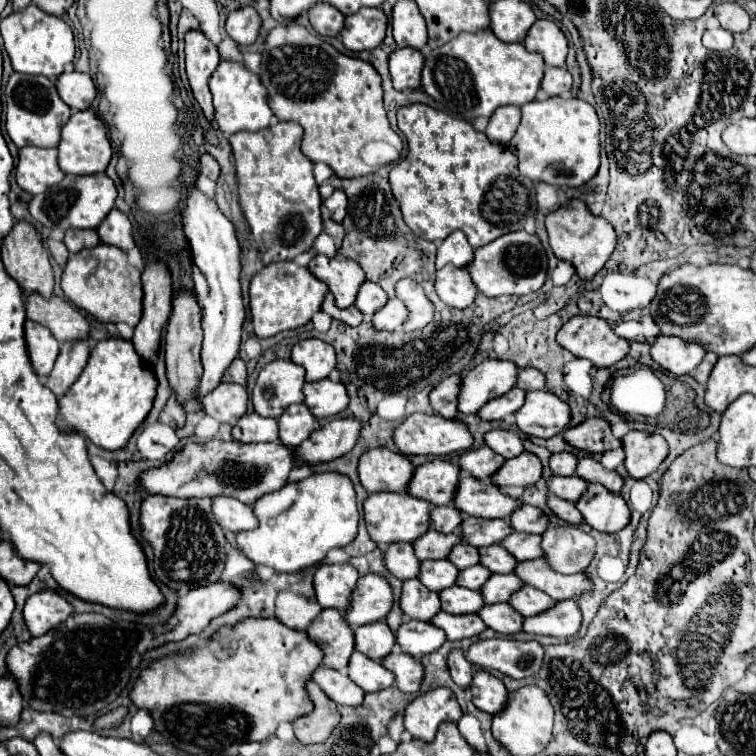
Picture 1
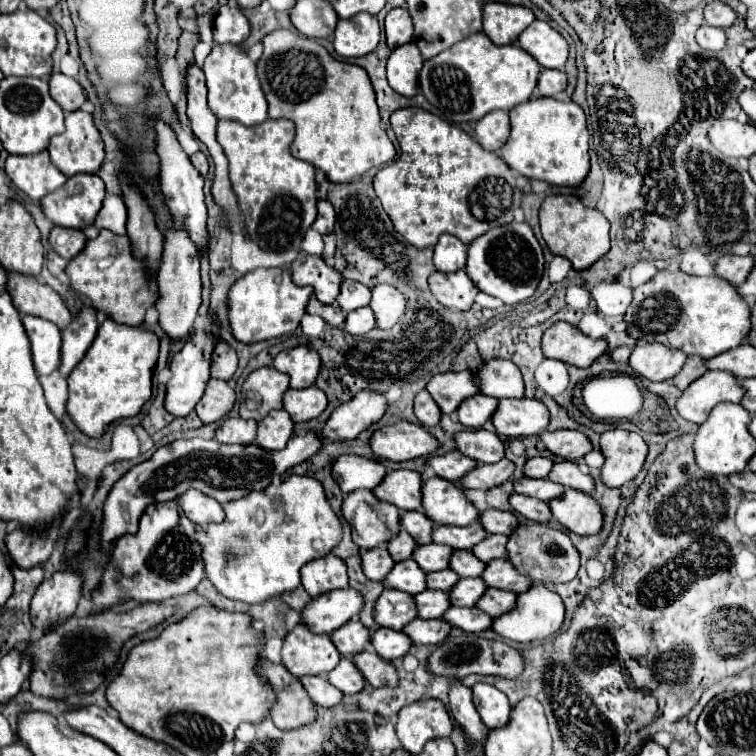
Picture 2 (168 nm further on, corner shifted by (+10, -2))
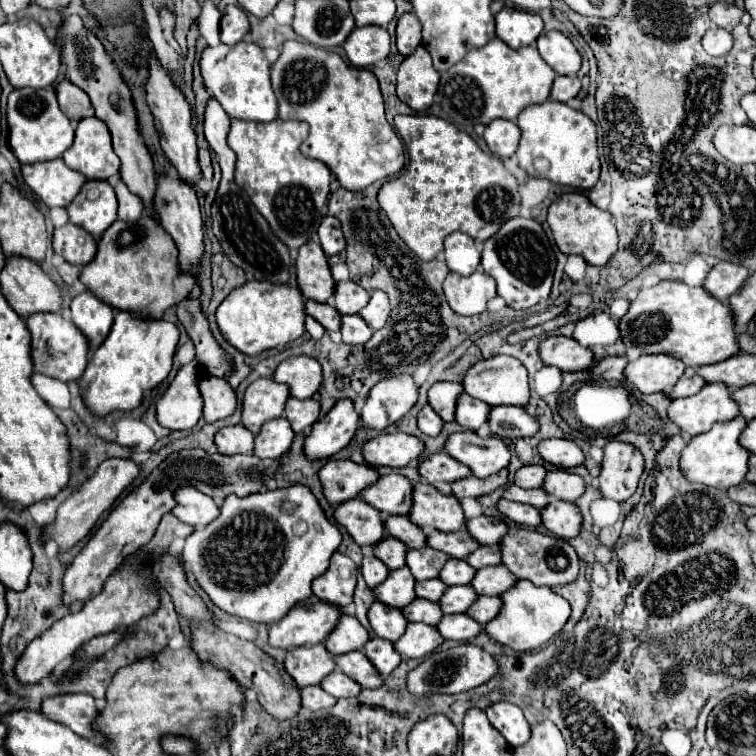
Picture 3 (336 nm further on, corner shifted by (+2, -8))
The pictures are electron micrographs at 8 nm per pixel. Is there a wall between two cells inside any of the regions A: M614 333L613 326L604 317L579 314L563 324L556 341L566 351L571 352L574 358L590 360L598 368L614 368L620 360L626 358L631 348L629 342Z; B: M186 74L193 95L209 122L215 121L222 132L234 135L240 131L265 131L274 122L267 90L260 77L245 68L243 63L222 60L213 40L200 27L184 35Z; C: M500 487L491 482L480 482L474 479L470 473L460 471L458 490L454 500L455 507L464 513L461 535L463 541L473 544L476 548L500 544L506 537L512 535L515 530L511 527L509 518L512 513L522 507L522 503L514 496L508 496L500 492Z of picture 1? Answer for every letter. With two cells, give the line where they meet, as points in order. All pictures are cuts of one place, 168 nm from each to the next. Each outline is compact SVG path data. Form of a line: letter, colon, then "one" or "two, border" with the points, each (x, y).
A: one
B: two, border (221, 59), (208, 81), (208, 87), (212, 96), (213, 120)
C: two, border (464, 515), (476, 515), (482, 518), (500, 517), (508, 520)

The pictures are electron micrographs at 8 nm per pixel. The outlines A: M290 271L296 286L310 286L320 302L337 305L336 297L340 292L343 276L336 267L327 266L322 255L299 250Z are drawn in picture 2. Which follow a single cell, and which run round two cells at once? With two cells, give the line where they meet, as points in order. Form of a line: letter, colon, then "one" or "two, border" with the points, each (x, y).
A: one

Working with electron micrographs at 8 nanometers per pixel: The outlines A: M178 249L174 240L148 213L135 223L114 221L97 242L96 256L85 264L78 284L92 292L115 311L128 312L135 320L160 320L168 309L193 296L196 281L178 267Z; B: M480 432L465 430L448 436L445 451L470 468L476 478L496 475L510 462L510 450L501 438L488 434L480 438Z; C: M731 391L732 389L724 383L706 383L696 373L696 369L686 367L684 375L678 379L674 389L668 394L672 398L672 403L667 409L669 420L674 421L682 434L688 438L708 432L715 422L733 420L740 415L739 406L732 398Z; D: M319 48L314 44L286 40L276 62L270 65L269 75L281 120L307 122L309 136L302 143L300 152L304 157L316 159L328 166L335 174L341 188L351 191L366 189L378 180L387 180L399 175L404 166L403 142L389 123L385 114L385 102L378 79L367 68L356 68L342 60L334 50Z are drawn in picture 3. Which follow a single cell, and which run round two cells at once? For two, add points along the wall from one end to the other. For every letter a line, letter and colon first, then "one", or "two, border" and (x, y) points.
A: one
B: one
C: two, border (707, 383), (691, 395), (672, 399)
D: one

